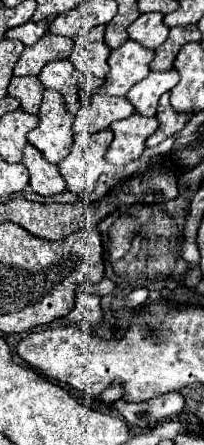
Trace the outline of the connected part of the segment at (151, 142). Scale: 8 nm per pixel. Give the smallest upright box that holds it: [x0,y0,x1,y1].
[146,93,188,147]

